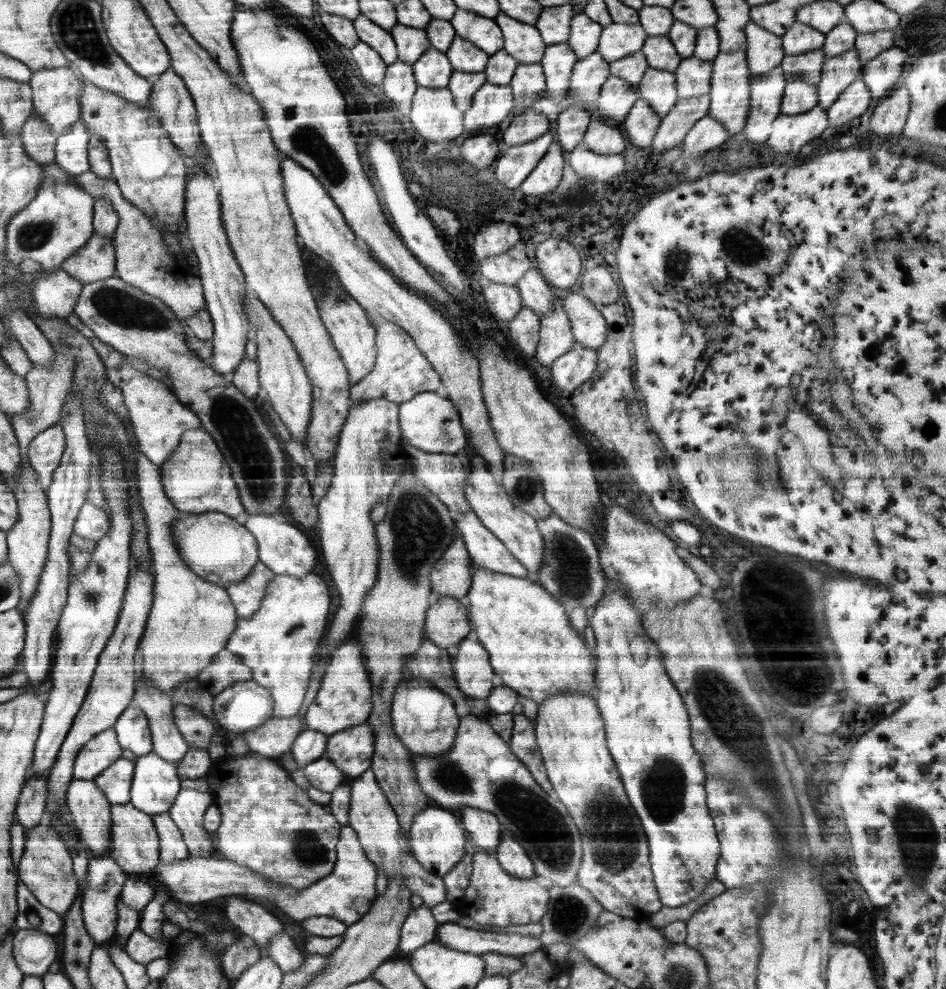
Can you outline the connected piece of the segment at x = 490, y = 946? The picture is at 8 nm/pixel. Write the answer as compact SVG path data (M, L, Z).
M458 923L441 924L434 939L448 948L480 956L486 953L498 953L518 958L543 949L539 937L479 931L462 927Z

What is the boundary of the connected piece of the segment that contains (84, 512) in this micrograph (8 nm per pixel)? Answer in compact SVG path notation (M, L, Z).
M86 501L82 505L81 512L78 513L74 533L82 538L98 542L109 532L109 525L110 520L106 510L90 501Z

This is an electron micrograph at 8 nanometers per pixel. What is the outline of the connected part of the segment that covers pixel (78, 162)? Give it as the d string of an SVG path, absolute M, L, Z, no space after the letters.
M77 121L68 132L57 138L56 164L70 176L89 172L90 140L89 130L84 121Z

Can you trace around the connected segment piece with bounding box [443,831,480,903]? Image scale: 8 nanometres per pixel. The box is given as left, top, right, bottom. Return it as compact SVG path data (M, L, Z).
M464 831L464 836L466 836L466 841L464 841L464 850L466 850L466 853L464 853L462 861L458 862L458 865L443 877L444 885L446 886L446 899L450 903L459 903L461 897L464 895L464 891L469 886L474 854L480 851L466 831Z

